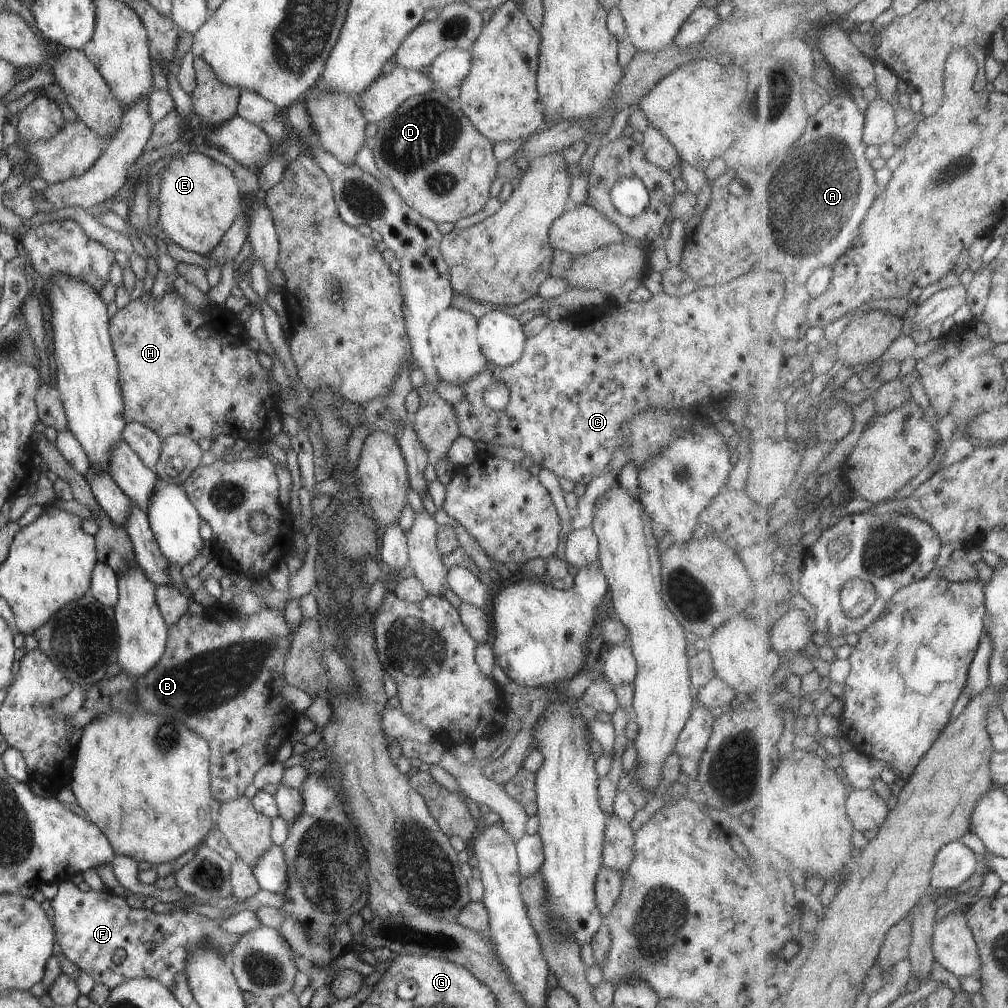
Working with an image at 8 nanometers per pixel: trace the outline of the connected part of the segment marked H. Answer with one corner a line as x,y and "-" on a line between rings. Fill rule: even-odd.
169,285
160,298
153,297
150,292
143,292
140,297
134,300
131,299
123,308
117,309
113,317
108,320
108,333
110,334
112,351
118,366
122,417
126,423
134,422
142,424
144,427
149,427
149,430
157,434
160,439
164,439
169,435
182,434
197,442
201,438
214,439
219,434
230,434
234,438
246,440
249,445
254,447
266,444
275,433
282,430
281,412
277,405
278,400
272,399
271,386
268,381
271,376
256,361
256,352
252,352
247,347
249,339
245,336
245,331
241,321
238,319
238,315
231,314
229,310
225,310
223,305
208,304
203,308
193,308
179,296
173,285
-
200,326
205,326
208,330
208,336
204,340
199,340
194,333
194,330

